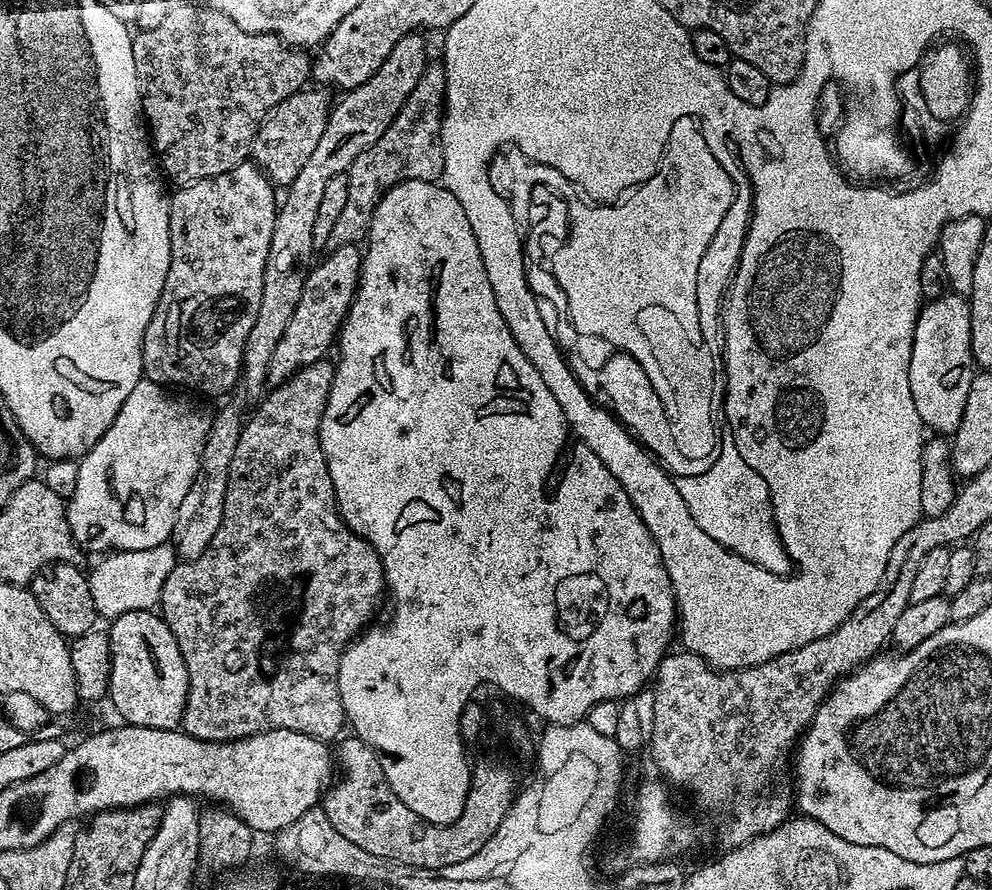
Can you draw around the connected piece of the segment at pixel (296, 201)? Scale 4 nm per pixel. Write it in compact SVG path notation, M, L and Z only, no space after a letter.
M420 32L406 34L406 38L398 41L398 46L390 50L390 58L378 66L378 70L362 86L345 91L340 101L335 101L328 115L328 124L322 130L322 142L314 146L314 154L298 170L298 178L287 185L285 194L279 201L274 222L274 238L270 242L270 254L266 258L266 274L262 286L262 306L258 306L258 318L254 318L254 327L246 338L244 347L244 367L242 369L242 388L253 402L265 395L268 384L268 367L274 354L274 346L278 346L278 338L286 334L286 326L290 323L290 314L294 314L294 306L298 306L298 298L302 298L302 286L308 273L314 267L314 218L318 214L318 205L322 202L322 193L326 190L326 182L335 176L343 176L348 167L362 154L362 150L370 150L382 134L394 122L398 110L410 98L414 86L418 86L418 78L428 68L430 57Z

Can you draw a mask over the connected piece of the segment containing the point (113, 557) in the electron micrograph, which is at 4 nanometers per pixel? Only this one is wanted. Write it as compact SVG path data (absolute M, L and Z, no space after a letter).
M171 543L159 544L145 550L109 553L88 574L90 592L93 595L97 613L108 620L116 619L130 610L151 611L160 600L162 586L170 571L178 563L178 557Z

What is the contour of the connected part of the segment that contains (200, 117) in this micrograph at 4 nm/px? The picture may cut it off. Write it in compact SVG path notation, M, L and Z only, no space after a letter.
M183 2L176 7L169 7L166 19L159 26L154 26L154 30L135 33L132 49L134 50L134 70L138 74L140 83L140 111L143 123L150 133L150 143L158 157L158 164L163 175L169 181L171 181L170 179L177 180L175 183L180 186L191 184L193 180L211 180L212 177L226 174L226 170L234 170L234 166L245 163L249 159L252 143L262 122L272 113L274 106L278 106L286 98L301 91L307 85L304 83L309 83L310 80L310 56L307 51L285 44L280 37L274 36L270 32L244 32L216 6L195 8L189 2Z

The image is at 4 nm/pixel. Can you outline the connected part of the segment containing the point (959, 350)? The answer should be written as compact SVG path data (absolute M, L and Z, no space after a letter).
M955 294L927 301L916 319L910 350L910 394L914 394L914 406L925 429L936 434L958 430L966 394L970 394L973 364L971 303Z

